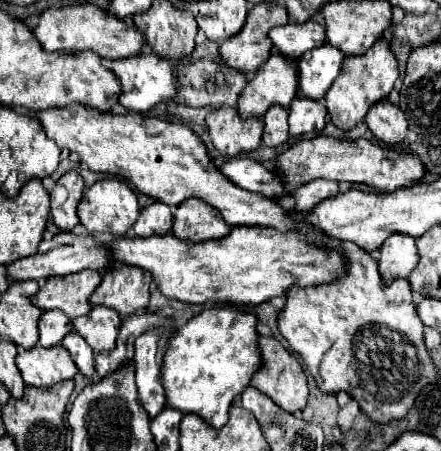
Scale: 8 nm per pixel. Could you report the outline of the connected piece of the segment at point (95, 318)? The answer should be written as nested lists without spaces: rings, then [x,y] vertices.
[[[96,305],[88,315],[74,319],[72,325],[88,341],[94,353],[98,353],[102,349],[114,349],[122,319],[114,309]]]

